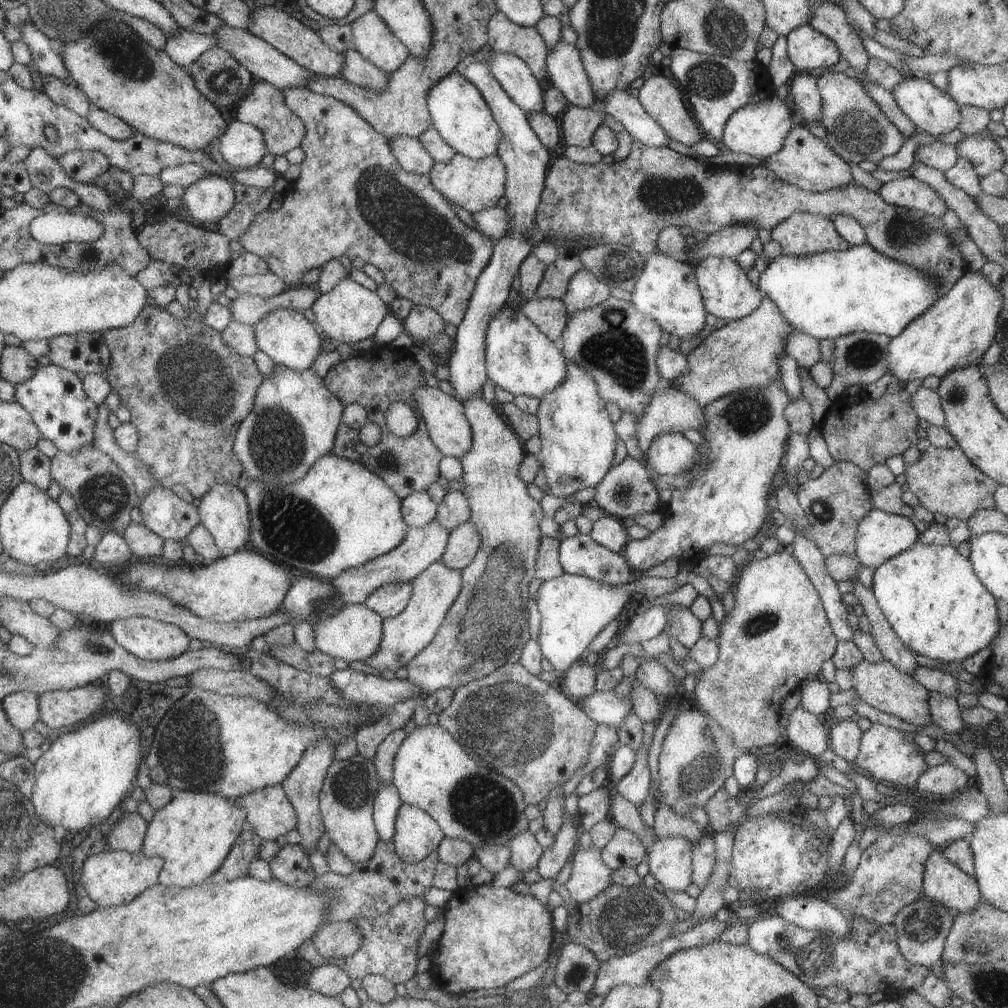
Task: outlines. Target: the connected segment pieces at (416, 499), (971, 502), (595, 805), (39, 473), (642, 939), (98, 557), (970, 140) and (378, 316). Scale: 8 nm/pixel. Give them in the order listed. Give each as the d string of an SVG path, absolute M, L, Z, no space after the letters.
M415 492L400 500L401 515L408 527L423 528L436 514L436 505L430 500L427 492Z
M930 445L925 452L919 454L919 460L915 464L904 467L903 474L908 490L917 498L918 505L932 514L939 513L946 518L959 518L961 522L966 522L975 510L994 507L993 494L997 486L995 480L973 466L959 448L947 449Z
M606 783L577 799L581 831L587 832L593 824L607 819L609 817L609 804L611 804L611 800L609 800Z
M37 446L29 451L18 452L21 458L22 481L33 484L45 492L50 485L50 459L39 452Z
M611 883L593 900L587 900L587 902L578 906L575 904L575 910L571 911L567 917L566 934L573 938L575 944L589 948L593 952L593 956L601 963L607 962L609 958L632 954L641 948L657 944L667 936L671 936L671 928L677 921L673 906L671 906L670 901L664 896L663 892L657 892L657 890L647 888L644 885L624 888Z
M105 532L101 536L101 540L94 547L94 555L91 563L100 569L115 568L115 566L125 566L133 560L133 556L125 544L122 536L117 532Z
M979 133L965 136L959 144L959 152L971 162L978 178L987 176L989 172L1001 170L1005 162L1001 148L992 138L981 136Z
M349 277L339 280L330 292L320 294L313 302L311 310L315 314L314 326L334 345L353 344L373 336L381 320L389 313L389 308L383 304L376 292L367 290L362 284L353 282Z

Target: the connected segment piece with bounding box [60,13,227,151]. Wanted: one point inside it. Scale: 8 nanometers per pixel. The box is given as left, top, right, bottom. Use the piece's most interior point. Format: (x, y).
(118, 73)

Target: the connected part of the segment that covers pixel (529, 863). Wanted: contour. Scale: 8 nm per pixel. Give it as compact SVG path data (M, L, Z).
M528 829L513 836L507 846L510 851L510 866L521 873L537 868L537 860L544 852Z

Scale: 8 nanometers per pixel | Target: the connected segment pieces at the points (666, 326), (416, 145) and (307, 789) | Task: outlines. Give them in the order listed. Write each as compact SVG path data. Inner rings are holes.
M652 253L643 264L643 272L630 291L630 302L643 315L648 315L661 330L679 340L695 336L705 324L705 308L696 284L693 265L662 253Z
M395 136L387 140L387 144L391 148L391 155L395 156L403 170L419 176L429 174L434 164L433 158L415 137Z
M317 740L315 744L311 744L311 748L307 748L303 752L303 756L299 758L299 762L295 764L295 768L287 774L287 778L280 784L281 789L291 807L297 816L295 829L301 836L301 841L298 843L302 851L307 855L315 846L318 839L324 833L322 817L318 810L319 792L326 776L327 768L334 762L334 748L329 740Z

